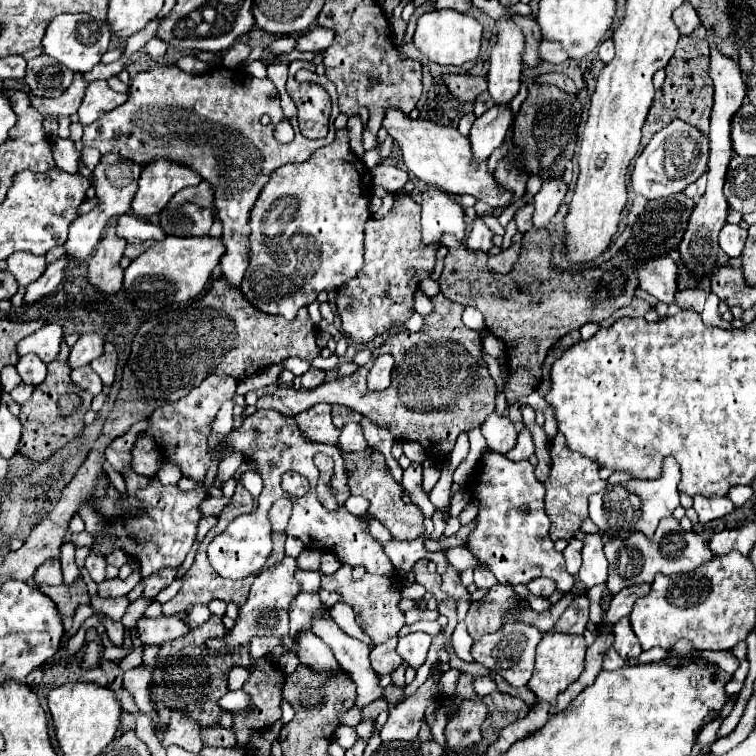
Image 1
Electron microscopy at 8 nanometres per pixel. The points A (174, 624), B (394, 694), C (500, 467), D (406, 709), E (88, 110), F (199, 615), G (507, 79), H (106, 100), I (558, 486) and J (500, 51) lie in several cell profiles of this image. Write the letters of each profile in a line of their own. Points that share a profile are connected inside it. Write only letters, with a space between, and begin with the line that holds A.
A
B
C
D
E H
F
G J
I

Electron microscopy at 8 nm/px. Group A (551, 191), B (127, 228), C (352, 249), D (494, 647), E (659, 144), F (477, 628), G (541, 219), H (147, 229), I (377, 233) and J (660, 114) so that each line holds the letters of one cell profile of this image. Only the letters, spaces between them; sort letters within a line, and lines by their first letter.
A G
B H
C
D
E
F
I
J

